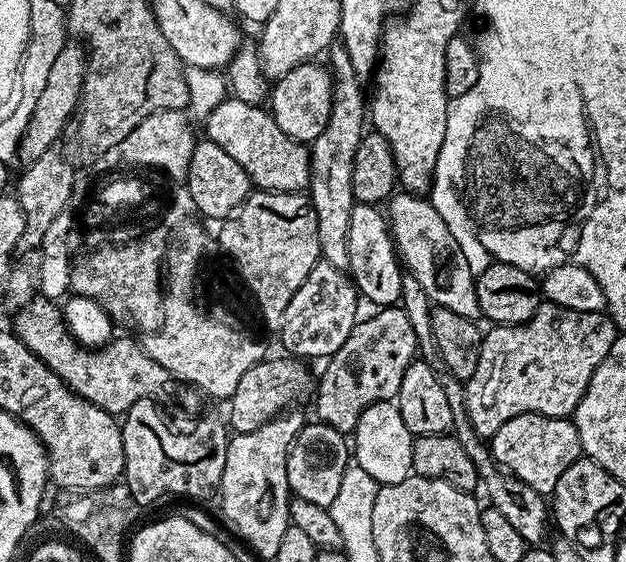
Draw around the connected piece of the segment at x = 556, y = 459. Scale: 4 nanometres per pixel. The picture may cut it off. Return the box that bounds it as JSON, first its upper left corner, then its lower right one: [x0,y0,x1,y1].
[490,414,582,496]

